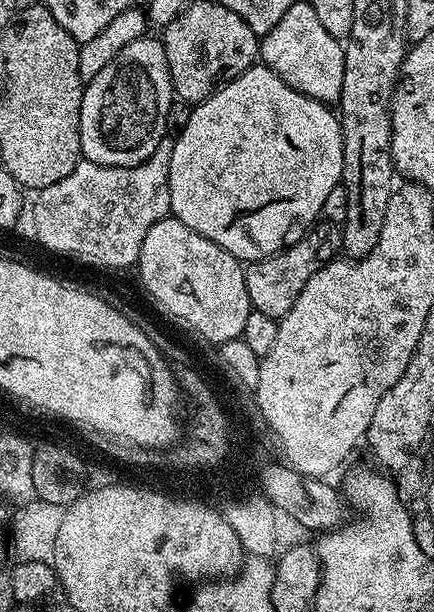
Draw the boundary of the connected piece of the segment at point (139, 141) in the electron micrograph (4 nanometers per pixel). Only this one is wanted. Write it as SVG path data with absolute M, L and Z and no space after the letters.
M147 35L128 43L96 79L85 82L80 107L80 147L85 160L108 167L132 167L156 151L160 139L167 136L166 116L175 100L174 88L170 82L166 49L157 36Z

